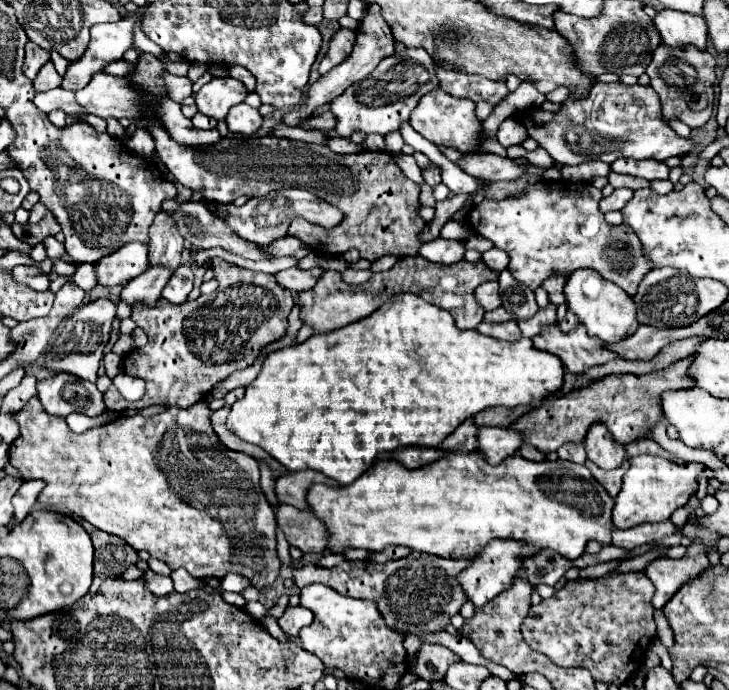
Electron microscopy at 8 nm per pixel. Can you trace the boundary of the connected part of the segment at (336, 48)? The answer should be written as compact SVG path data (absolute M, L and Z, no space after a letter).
M341 28L333 38L331 38L331 44L329 44L329 50L325 54L325 58L321 60L319 64L319 74L325 76L327 72L331 72L333 68L339 66L347 54L352 51L355 43L356 33L346 28Z

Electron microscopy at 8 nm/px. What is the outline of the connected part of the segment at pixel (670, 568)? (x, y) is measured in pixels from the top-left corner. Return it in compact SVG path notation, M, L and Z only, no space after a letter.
M691 544L689 552L681 560L669 560L669 558L653 560L645 568L645 574L657 588L653 596L653 606L661 610L667 604L667 600L685 582L697 578L707 566L709 566L709 560L707 560L707 554L701 552L701 544Z

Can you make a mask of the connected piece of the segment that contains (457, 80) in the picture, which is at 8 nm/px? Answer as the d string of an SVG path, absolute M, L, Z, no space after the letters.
M435 64L435 72L440 87L445 92L459 98L471 98L477 104L475 114L479 120L487 120L499 106L499 102L509 94L505 82L489 80L479 74L459 72L457 68L445 68L443 64Z

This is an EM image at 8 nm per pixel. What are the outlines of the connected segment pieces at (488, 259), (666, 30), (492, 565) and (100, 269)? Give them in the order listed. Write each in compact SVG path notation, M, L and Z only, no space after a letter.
M491 248L491 250L483 252L483 262L485 262L487 268L493 268L495 272L501 272L501 270L507 268L509 256L503 250L499 250L499 248Z
M661 10L655 16L655 26L663 38L665 44L669 46L697 46L705 48L707 46L707 26L701 16L677 12L677 10Z
M493 540L487 544L487 548L473 560L469 568L465 568L459 574L459 582L467 594L467 598L475 606L487 604L491 598L495 598L499 592L511 588L517 572L523 570L525 558L519 556L519 552L525 548L525 544L517 544L517 540Z
M131 242L113 252L113 256L105 256L95 266L97 284L101 286L117 286L127 284L129 280L137 278L141 272L149 268L147 260L147 244Z

